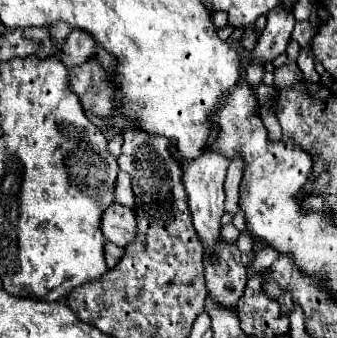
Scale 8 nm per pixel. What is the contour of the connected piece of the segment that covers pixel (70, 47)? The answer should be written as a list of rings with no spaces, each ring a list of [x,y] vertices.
[[[72,29],[72,33],[68,35],[64,47],[62,47],[62,53],[60,53],[60,61],[70,69],[70,67],[76,67],[80,63],[84,63],[86,59],[90,59],[94,53],[96,53],[96,39],[86,31],[80,31],[80,29]]]

